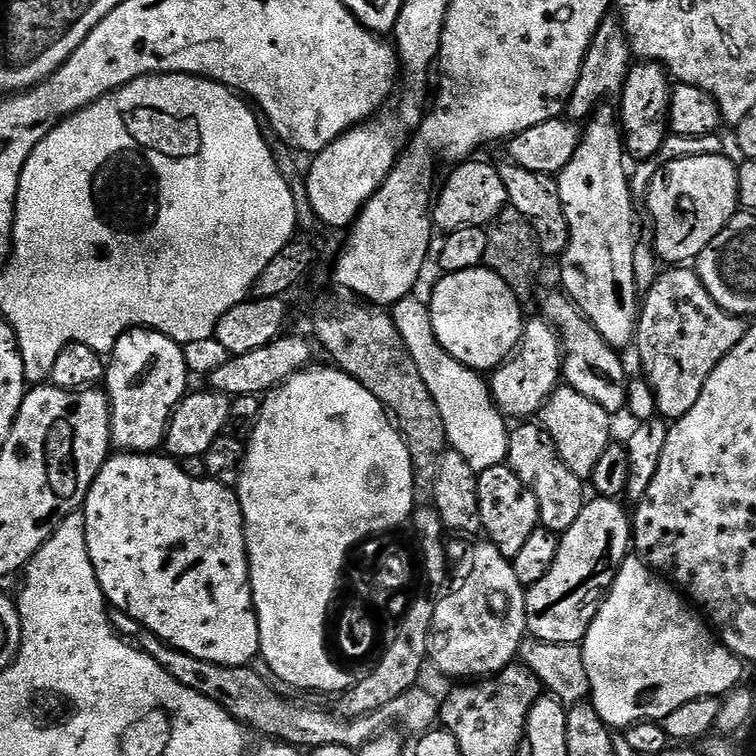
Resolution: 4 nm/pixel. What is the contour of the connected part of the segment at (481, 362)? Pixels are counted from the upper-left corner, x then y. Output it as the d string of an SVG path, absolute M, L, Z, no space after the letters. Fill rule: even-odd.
M483 266L478 268L471 268L470 270L462 270L461 272L449 272L439 277L441 280L437 282L432 288L432 300L430 299L430 311L432 314L432 325L434 326L434 334L438 338L438 342L445 350L448 351L452 357L458 362L462 362L468 368L477 370L495 370L520 347L520 339L524 337L524 326L526 323L526 315L520 309L522 304L521 297L514 294L514 290L510 290L510 286L506 286L506 282L502 282L502 278L498 278L498 274L494 274L490 269Z

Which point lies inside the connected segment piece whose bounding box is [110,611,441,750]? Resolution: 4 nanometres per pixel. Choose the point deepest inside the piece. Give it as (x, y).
(240, 691)

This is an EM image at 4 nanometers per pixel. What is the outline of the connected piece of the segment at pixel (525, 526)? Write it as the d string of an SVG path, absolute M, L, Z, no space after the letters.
M504 464L479 473L478 506L483 535L488 535L485 537L510 561L518 554L518 550L522 550L524 543L530 539L530 534L534 534L534 530L540 527L538 502L534 494L530 494L522 478L518 478L518 474L514 474Z

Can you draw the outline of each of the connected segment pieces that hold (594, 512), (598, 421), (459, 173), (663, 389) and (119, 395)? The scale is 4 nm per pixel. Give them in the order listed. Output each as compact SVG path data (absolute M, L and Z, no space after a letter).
M592 498L585 503L582 514L574 521L574 526L559 537L558 554L554 558L554 566L546 570L546 574L524 593L528 632L542 642L558 642L559 644L580 644L590 630L592 619L598 614L600 602L608 595L614 578L622 566L622 562L630 555L632 526L630 512L623 508L620 500Z
M567 386L556 387L538 413L538 423L546 430L546 434L550 434L562 462L566 462L566 466L570 466L570 470L574 470L574 474L578 474L578 478L585 482L591 481L594 465L602 458L606 446L613 443L612 420L613 417L610 413L602 410L602 406L598 406L598 402L590 402L590 398L586 398L586 394L578 394L578 390Z
M469 158L457 163L448 176L440 196L435 197L430 215L435 231L447 234L459 228L484 228L500 217L501 212L509 207L506 186L500 177L499 167L487 164L480 158Z
M672 266L664 272L652 285L648 288L648 293L643 293L642 303L640 304L640 314L636 321L636 335L634 337L634 349L640 355L640 368L643 379L648 381L652 388L652 393L656 399L656 411L665 421L675 422L682 419L686 414L690 414L690 409L694 406L694 402L698 402L698 397L702 395L702 386L706 386L706 378L710 378L710 374L714 374L714 366L718 366L718 362L722 362L722 358L726 358L726 354L730 354L730 350L734 350L734 346L738 346L738 342L742 342L742 338L747 334L749 325L745 323L741 317L730 314L726 310L722 310L722 306L718 306L718 302L714 302L714 298L710 298L710 290L706 290L706 286L702 286L702 278L696 273L695 267L692 266Z
M131 328L121 334L106 360L112 444L121 452L155 453L163 445L172 411L189 391L188 380L184 349L166 334L153 328Z

